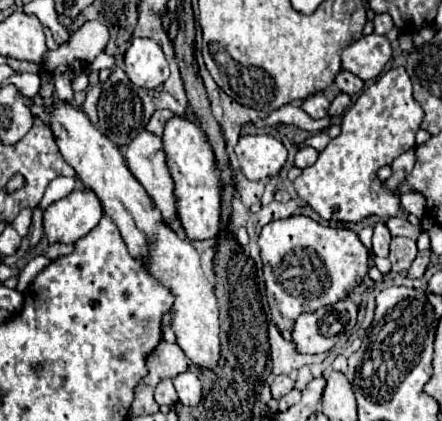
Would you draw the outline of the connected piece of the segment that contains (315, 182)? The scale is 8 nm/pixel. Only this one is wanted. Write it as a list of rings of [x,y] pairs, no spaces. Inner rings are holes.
[[[393,67],[369,85],[359,99],[343,113],[341,135],[319,153],[319,159],[303,169],[295,179],[299,197],[327,221],[357,223],[369,215],[393,217],[401,209],[401,199],[383,187],[377,171],[391,165],[403,151],[415,147],[415,135],[423,121],[423,109],[413,99],[411,79],[403,67]]]

